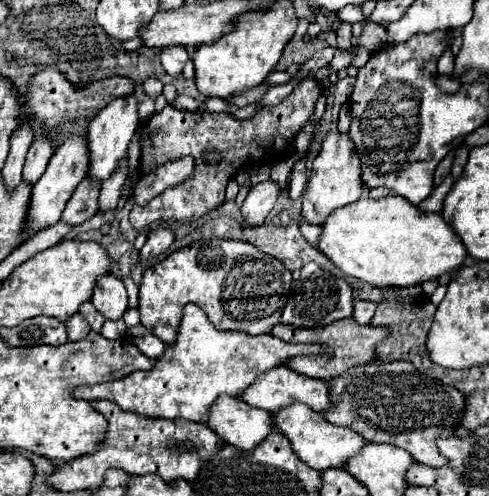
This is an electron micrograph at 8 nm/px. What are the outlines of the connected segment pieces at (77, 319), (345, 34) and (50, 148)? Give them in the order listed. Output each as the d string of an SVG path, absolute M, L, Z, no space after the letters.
M80 313L72 315L72 317L66 321L66 327L68 327L68 339L72 339L72 341L84 339L84 337L90 333L90 325L88 325L88 321L86 321Z
M342 21L340 27L336 29L336 37L338 37L338 47L340 51L346 51L348 47L352 47L352 25Z
M38 137L26 157L26 165L24 165L24 181L28 183L36 183L40 179L40 175L46 171L46 165L50 161L54 153L54 143L48 137Z

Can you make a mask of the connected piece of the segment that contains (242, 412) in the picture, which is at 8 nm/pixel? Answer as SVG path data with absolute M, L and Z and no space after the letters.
M220 395L208 413L208 427L228 445L250 451L272 433L272 415L238 397Z

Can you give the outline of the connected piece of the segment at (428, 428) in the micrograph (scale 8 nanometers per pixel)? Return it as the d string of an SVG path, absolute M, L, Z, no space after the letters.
M372 361L368 365L352 367L346 373L334 377L328 381L328 391L330 391L330 401L332 405L324 411L326 421L342 427L350 427L352 431L360 433L366 441L372 443L390 443L396 447L406 449L414 461L430 465L430 467L440 467L446 463L446 459L438 453L436 449L436 437L452 437L454 429L460 425L460 417L464 415L464 395L428 375L422 375L414 369L412 363L408 361Z

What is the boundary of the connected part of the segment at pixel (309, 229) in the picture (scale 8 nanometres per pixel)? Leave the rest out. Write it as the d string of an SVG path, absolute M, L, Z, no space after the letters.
M300 217L300 221L298 221L298 227L300 227L300 233L306 237L306 241L310 241L310 243L316 247L316 241L318 241L318 235L320 235L320 227L308 223L308 221L302 219L302 217Z

